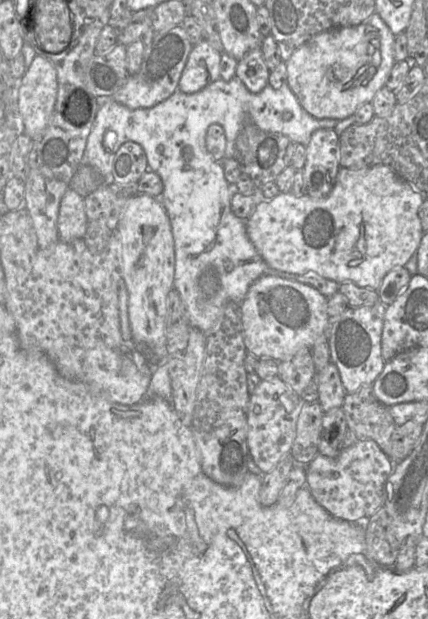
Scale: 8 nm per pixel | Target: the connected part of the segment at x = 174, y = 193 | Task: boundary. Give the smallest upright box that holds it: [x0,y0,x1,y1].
[81,76,355,334]

